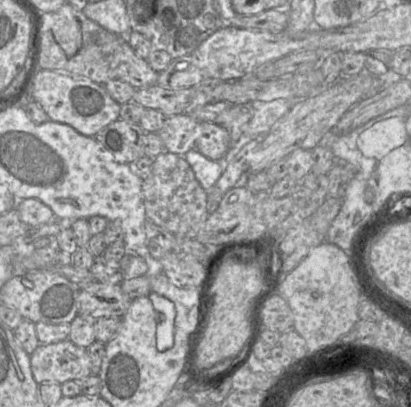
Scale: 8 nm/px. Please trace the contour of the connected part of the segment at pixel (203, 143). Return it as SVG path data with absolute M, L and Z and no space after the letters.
M201 122L196 149L213 161L221 161L231 147L229 132L221 125L211 122Z

